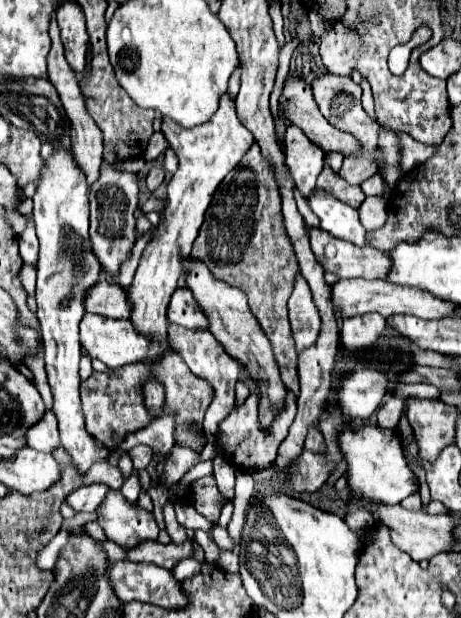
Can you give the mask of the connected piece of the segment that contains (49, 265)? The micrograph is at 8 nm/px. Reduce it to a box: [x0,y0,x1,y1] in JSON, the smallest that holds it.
[33,149,109,473]

